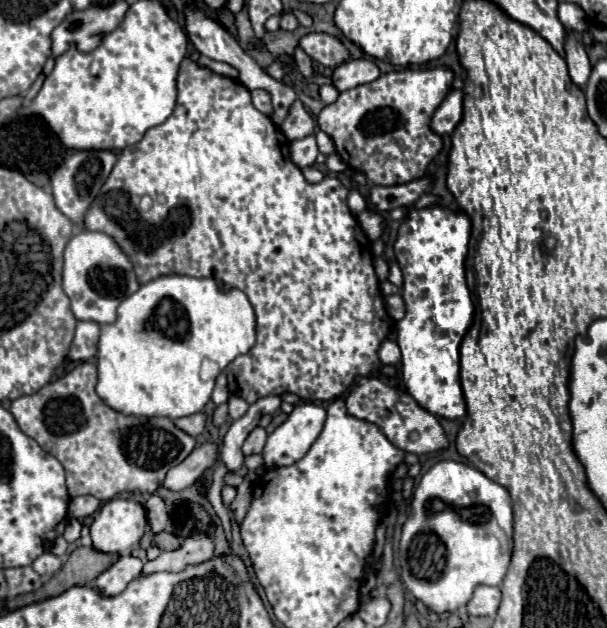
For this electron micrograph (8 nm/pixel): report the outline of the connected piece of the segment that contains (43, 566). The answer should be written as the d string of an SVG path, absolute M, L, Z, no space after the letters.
M44 552L42 556L38 556L32 564L32 568L38 574L46 574L46 572L58 572L62 568L62 560L58 556L54 556L52 552Z

